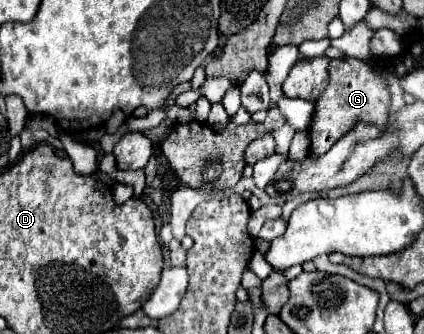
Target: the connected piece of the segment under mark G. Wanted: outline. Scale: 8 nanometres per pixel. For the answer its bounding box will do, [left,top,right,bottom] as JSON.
[308,58,392,156]

